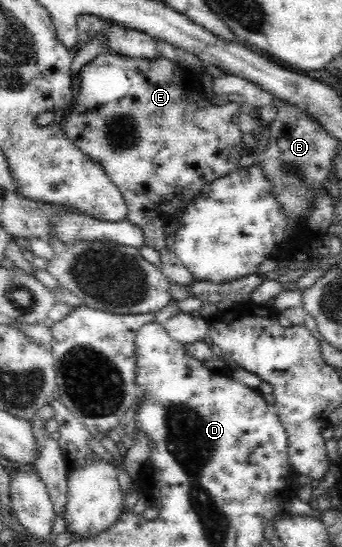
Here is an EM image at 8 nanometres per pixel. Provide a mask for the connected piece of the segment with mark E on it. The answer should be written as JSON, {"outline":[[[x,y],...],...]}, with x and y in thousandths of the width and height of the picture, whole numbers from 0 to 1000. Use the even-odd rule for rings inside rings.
{"outline":[[[351,99],[281,102],[228,135],[234,165],[213,190],[187,205],[178,236],[193,250],[260,291],[289,300],[351,346],[371,375],[371,400],[421,422],[427,450],[471,461],[474,499],[494,517],[558,521],[567,510],[509,459],[480,453],[480,417],[553,375],[623,329],[696,305],[711,276],[708,241],[696,230],[693,188],[620,190],[588,165],[585,146],[553,124],[474,101],[450,108],[389,108]]]}

